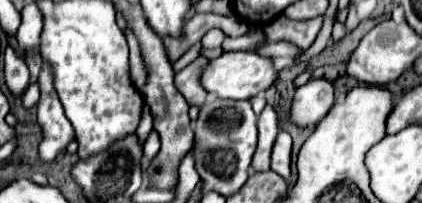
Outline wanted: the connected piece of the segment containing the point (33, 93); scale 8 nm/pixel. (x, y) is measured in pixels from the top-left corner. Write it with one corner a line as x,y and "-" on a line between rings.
33,83
30,84
24,95
22,96
22,105
26,110
30,109
40,99
40,88
39,84

